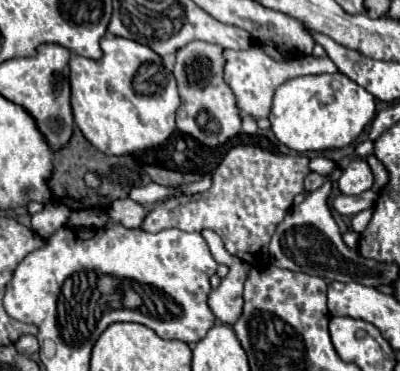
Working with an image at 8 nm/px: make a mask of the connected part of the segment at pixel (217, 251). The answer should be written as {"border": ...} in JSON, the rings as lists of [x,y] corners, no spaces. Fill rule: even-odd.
{"border":[[[203,231],[201,235],[205,237],[213,259],[229,267],[229,275],[221,279],[221,285],[209,295],[209,307],[219,321],[235,325],[239,315],[243,313],[243,285],[249,275],[249,265],[243,263],[239,257],[227,253],[223,241],[213,231]]]}

